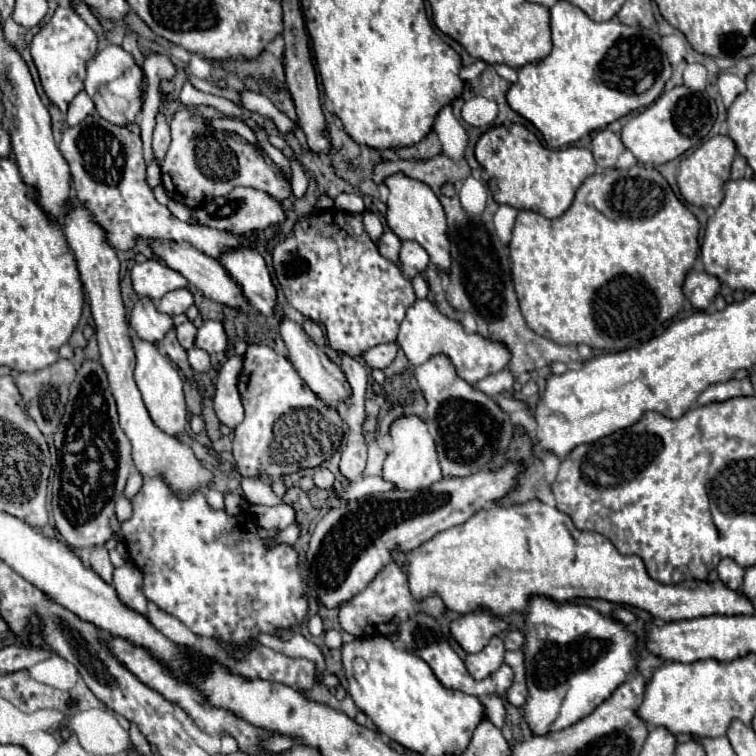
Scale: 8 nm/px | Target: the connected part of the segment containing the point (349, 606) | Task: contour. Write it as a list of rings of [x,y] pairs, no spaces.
[[[405,560],[391,562],[389,566],[385,566],[385,570],[381,570],[381,574],[377,574],[377,578],[361,594],[357,594],[353,600],[345,602],[339,608],[341,628],[353,636],[361,636],[363,630],[367,628],[367,624],[389,624],[389,622],[401,624],[419,612],[429,614],[433,618],[443,618],[443,614],[447,610],[443,600],[437,594],[429,594],[423,600],[415,600],[409,592],[409,586],[407,586],[407,574],[409,572],[405,568]]]

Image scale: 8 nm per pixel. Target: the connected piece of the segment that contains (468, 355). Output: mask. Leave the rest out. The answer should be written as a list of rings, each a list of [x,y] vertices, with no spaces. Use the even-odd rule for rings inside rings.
[[[415,300],[413,306],[409,306],[401,328],[397,336],[397,346],[405,352],[411,366],[419,366],[425,360],[429,360],[433,354],[445,354],[455,364],[457,376],[469,384],[505,370],[509,362],[509,350],[501,346],[501,342],[493,342],[489,338],[483,338],[481,334],[467,334],[457,322],[449,320],[447,316],[439,314],[437,308],[429,300]]]

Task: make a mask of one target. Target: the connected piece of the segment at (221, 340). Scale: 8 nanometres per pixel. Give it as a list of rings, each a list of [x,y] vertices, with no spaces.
[[[207,320],[207,322],[203,322],[203,326],[197,332],[195,346],[203,348],[209,354],[225,352],[225,348],[227,348],[227,334],[225,334],[223,322],[221,320]]]

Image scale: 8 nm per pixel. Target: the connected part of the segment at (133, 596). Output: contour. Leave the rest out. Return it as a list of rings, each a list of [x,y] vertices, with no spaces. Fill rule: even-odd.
[[[125,562],[113,574],[113,588],[123,606],[147,618],[147,598],[143,594],[143,574],[133,562]]]

